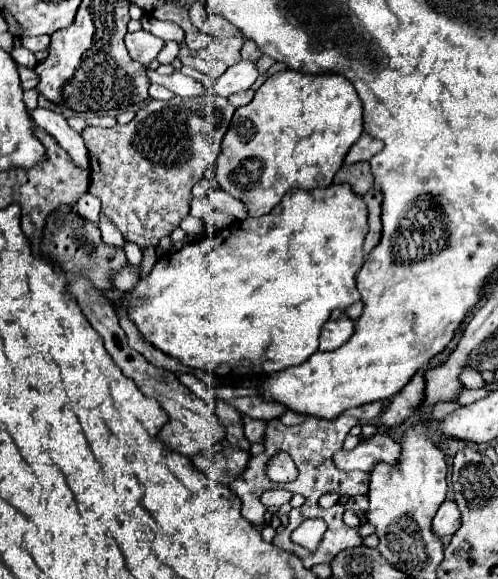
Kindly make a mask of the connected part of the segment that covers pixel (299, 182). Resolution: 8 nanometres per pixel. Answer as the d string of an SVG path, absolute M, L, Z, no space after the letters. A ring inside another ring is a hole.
M284 70L270 76L258 90L250 104L234 112L232 124L224 136L222 154L216 162L218 184L230 196L242 200L252 218L268 214L282 196L292 190L312 190L326 188L332 184L334 174L340 170L346 152L362 136L362 102L352 86L352 82L340 74L302 74L294 70ZM250 120L254 124L254 136L250 138Z

